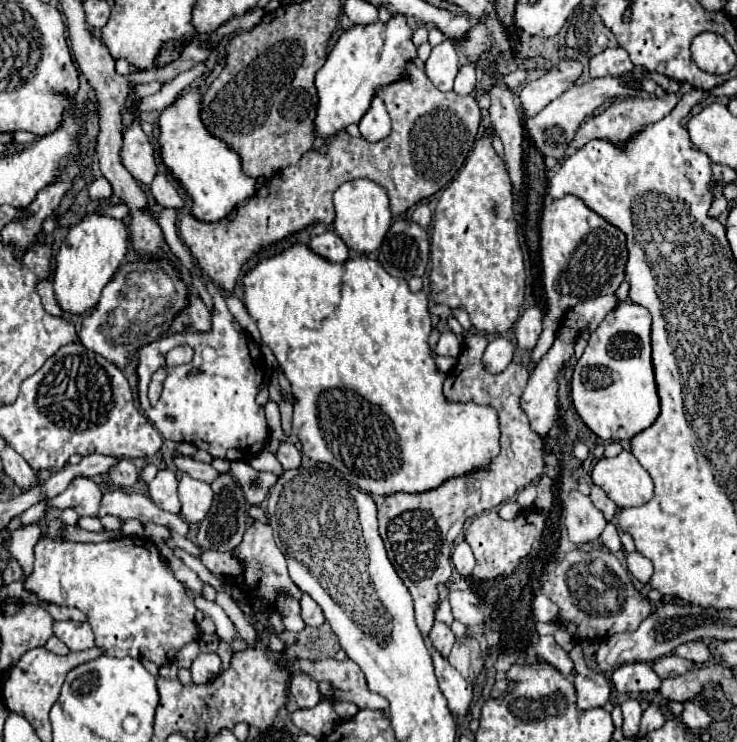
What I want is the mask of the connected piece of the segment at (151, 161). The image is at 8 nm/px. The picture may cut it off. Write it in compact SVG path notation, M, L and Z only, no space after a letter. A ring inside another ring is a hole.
M137 121L125 129L123 147L121 147L121 163L143 187L149 187L153 177L157 175L153 145L149 143L147 135L143 133Z

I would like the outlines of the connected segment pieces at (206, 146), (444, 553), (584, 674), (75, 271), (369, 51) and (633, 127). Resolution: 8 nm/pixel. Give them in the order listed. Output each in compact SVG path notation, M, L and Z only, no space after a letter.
M191 89L163 109L159 115L159 151L161 163L177 179L183 191L193 201L193 215L199 221L221 221L231 213L239 201L249 199L255 193L255 179L243 173L241 157L225 145L219 137L213 137L201 121L201 93Z
M473 333L465 339L463 351L459 355L457 365L447 373L443 395L451 403L477 403L489 405L499 415L501 429L501 451L491 459L491 463L483 469L475 469L465 475L457 475L447 479L443 485L425 491L425 493L393 493L385 497L385 503L379 507L379 533L385 543L389 561L393 563L397 575L409 589L415 601L415 617L417 627L425 639L425 645L431 653L435 675L439 679L439 689L449 701L449 709L453 715L467 715L473 691L471 685L461 677L457 669L449 665L449 661L433 647L429 641L429 629L433 627L435 609L439 603L439 589L451 581L453 563L453 535L459 533L463 521L473 513L483 513L511 499L521 487L527 487L531 481L539 479L545 465L545 449L543 439L529 429L527 417L519 407L519 397L527 385L529 373L517 363L511 363L503 373L491 375L481 365L481 355L487 347L487 339L479 333Z
M579 645L571 649L571 659L575 663L575 689L577 689L577 707L579 709L595 709L603 707L611 697L611 683L603 673L589 669L583 651Z
M89 215L77 227L71 227L65 241L55 255L55 273L53 273L53 289L57 297L57 305L63 313L83 315L101 299L103 287L113 279L119 263L123 261L127 251L127 227L123 221Z
M393 15L387 23L375 21L373 25L353 25L341 33L339 41L331 49L325 65L317 71L315 87L319 95L319 107L315 117L317 137L331 137L343 131L349 123L359 123L369 111L373 93L379 93L383 85L403 81L409 77L407 65L413 61L413 29L407 17Z
M683 83L677 93L665 93L663 97L653 97L653 99L651 99L651 97L627 97L627 99L623 99L623 101L615 101L615 103L613 103L611 107L607 107L601 115L589 117L583 125L579 125L579 129L577 129L575 137L569 143L569 147L573 149L581 148L589 139L607 139L607 141L613 141L613 143L621 143L621 141L629 139L631 133L637 131L641 125L645 125L645 123L655 123L655 121L663 119L667 113L671 113L671 111L677 107L679 99L681 99L685 93L689 93L692 88L692 85L689 83Z

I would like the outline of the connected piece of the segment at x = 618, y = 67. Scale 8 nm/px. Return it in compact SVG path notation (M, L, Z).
M605 49L589 61L589 75L597 77L627 77L633 71L633 63L625 49Z

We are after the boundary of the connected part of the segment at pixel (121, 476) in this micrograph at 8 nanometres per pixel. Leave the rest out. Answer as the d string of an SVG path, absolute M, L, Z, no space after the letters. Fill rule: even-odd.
M119 459L111 469L109 469L109 479L117 487L133 487L137 481L137 469L129 459Z

